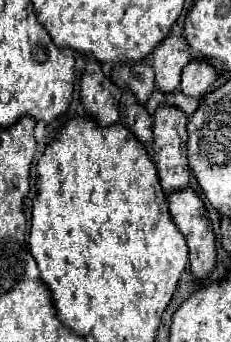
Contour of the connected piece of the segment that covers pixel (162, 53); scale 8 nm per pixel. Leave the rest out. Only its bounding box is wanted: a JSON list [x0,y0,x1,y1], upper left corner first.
[152,34,190,94]

